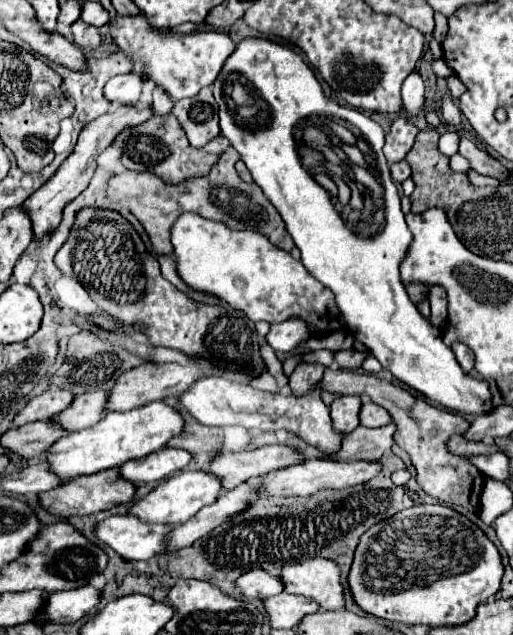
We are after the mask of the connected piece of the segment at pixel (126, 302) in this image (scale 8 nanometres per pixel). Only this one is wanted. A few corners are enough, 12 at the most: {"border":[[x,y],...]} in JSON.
{"border":[[78,210],[56,266],[154,346],[266,370],[254,322],[160,274],[116,210]]}

